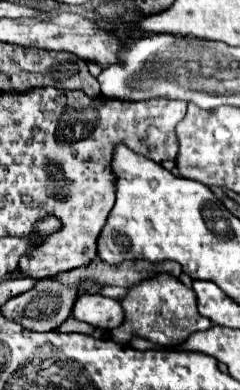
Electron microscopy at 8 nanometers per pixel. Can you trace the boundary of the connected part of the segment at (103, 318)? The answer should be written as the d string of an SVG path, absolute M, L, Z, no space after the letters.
M80 295L74 303L74 317L100 329L114 329L124 323L120 301L104 295Z

